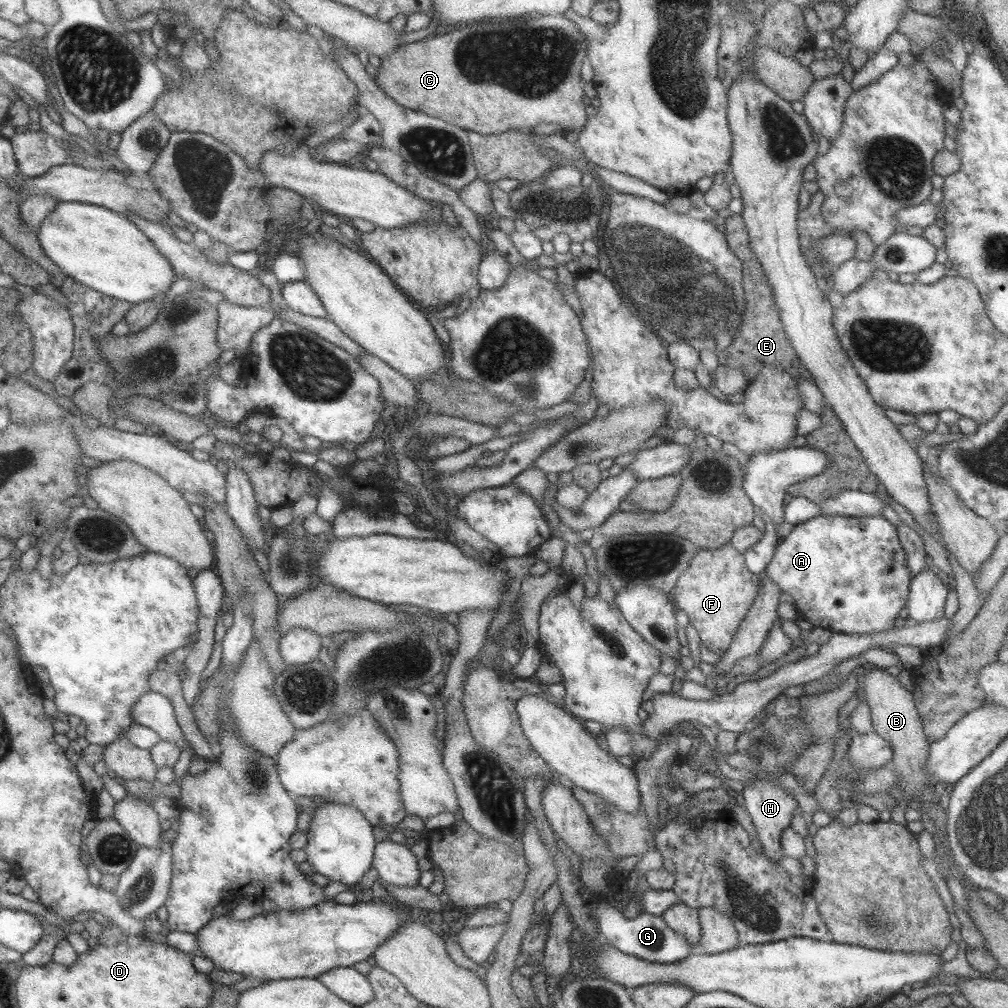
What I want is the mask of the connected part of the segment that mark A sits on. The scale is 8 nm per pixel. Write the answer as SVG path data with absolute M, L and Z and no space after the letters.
M817 515L794 525L761 572L791 596L801 619L834 633L887 633L908 599L911 582L896 526L882 515Z

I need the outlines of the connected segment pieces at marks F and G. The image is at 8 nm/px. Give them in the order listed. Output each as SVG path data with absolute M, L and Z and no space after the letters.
M727 542L717 548L700 549L699 552L696 552L692 556L689 566L678 576L675 586L667 593L678 610L683 610L688 616L690 625L696 628L700 643L720 657L731 644L739 623L756 597L758 583L759 576L749 572L745 566L743 555Z
M608 899L595 903L595 916L597 916L598 934L609 940L611 946L649 963L677 963L683 960L692 949L690 942L672 931L660 916L639 913L638 916L629 919L623 916L622 912L618 912Z

